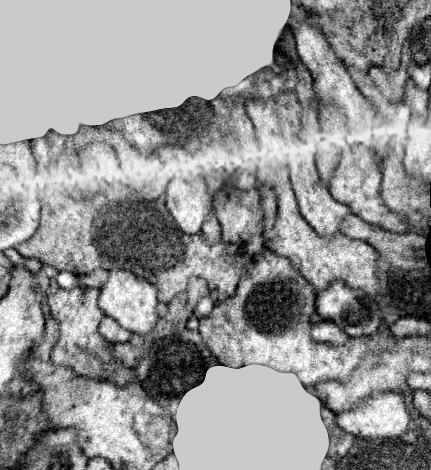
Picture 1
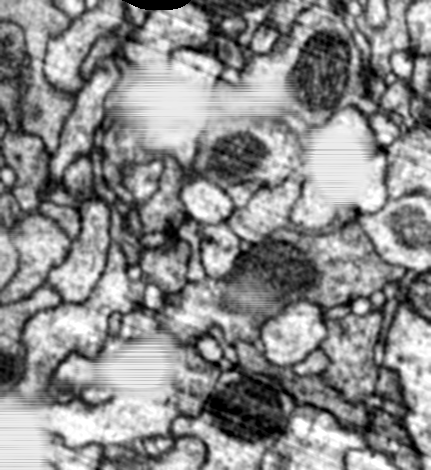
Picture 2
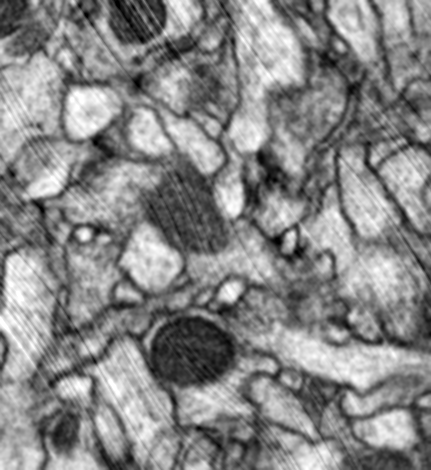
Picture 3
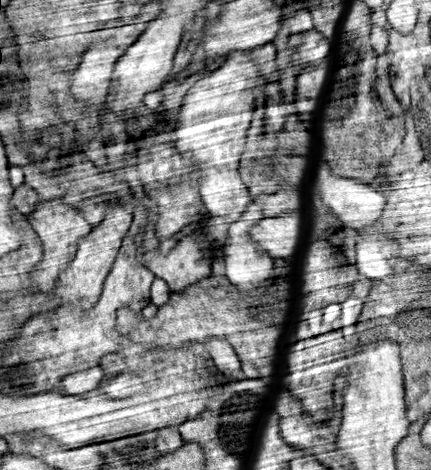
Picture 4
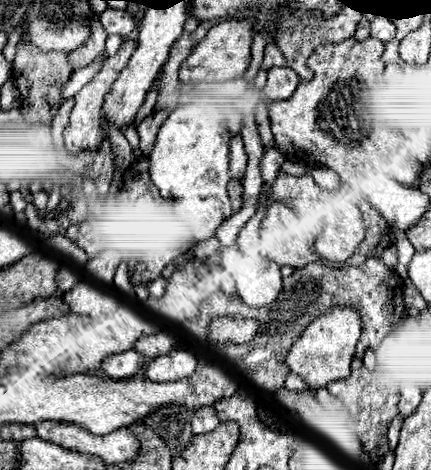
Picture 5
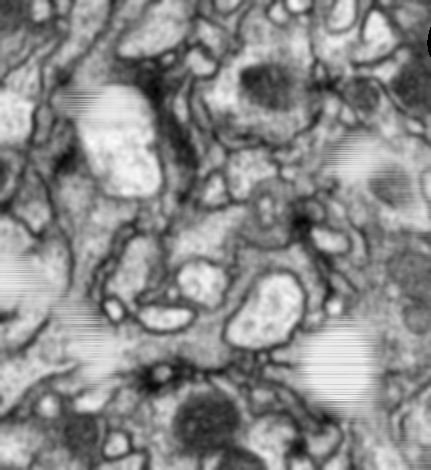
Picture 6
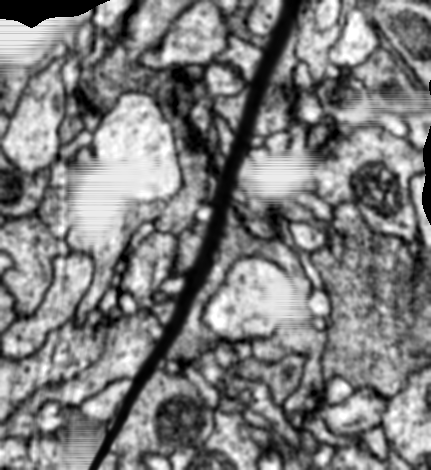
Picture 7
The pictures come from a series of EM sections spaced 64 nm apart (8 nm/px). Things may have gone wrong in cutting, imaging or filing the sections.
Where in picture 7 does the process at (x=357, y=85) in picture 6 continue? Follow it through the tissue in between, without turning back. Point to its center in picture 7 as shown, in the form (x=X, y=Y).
(x=345, y=101)

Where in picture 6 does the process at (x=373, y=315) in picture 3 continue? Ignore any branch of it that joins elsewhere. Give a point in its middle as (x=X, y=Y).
(x=48, y=409)

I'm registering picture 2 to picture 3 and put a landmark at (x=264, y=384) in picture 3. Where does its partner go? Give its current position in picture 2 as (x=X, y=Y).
(x=184, y=447)

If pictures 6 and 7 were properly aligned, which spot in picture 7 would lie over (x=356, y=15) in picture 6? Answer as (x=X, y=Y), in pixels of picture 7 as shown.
(x=339, y=16)

